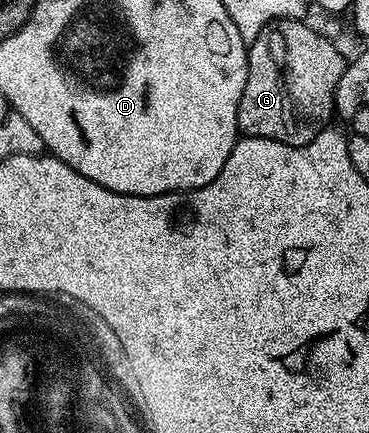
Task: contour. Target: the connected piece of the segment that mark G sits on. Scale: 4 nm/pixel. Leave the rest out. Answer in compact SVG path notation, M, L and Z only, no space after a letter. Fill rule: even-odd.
M302 18L296 20L274 20L268 26L264 26L264 30L260 30L260 34L248 45L246 54L248 78L244 82L244 94L238 103L238 131L242 136L259 136L260 138L268 138L276 142L284 142L293 148L299 148L315 140L331 123L330 115L333 117L336 112L334 106L334 91L338 88L338 83L344 74L348 60L347 57L342 57L341 50L338 49L328 37L321 36L314 28L309 28L309 26L305 24L306 22L307 21Z

